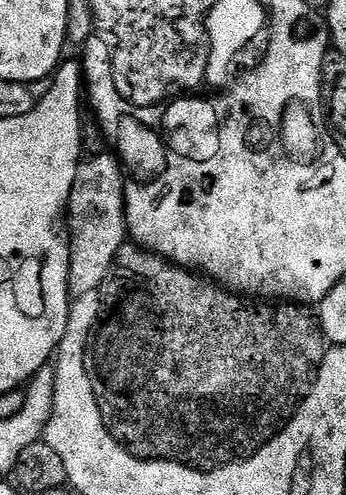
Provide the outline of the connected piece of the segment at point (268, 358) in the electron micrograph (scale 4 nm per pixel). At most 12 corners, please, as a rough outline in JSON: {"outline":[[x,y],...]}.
{"outline":[[124,243],[85,371],[111,438],[210,471],[286,427],[323,362]]}

